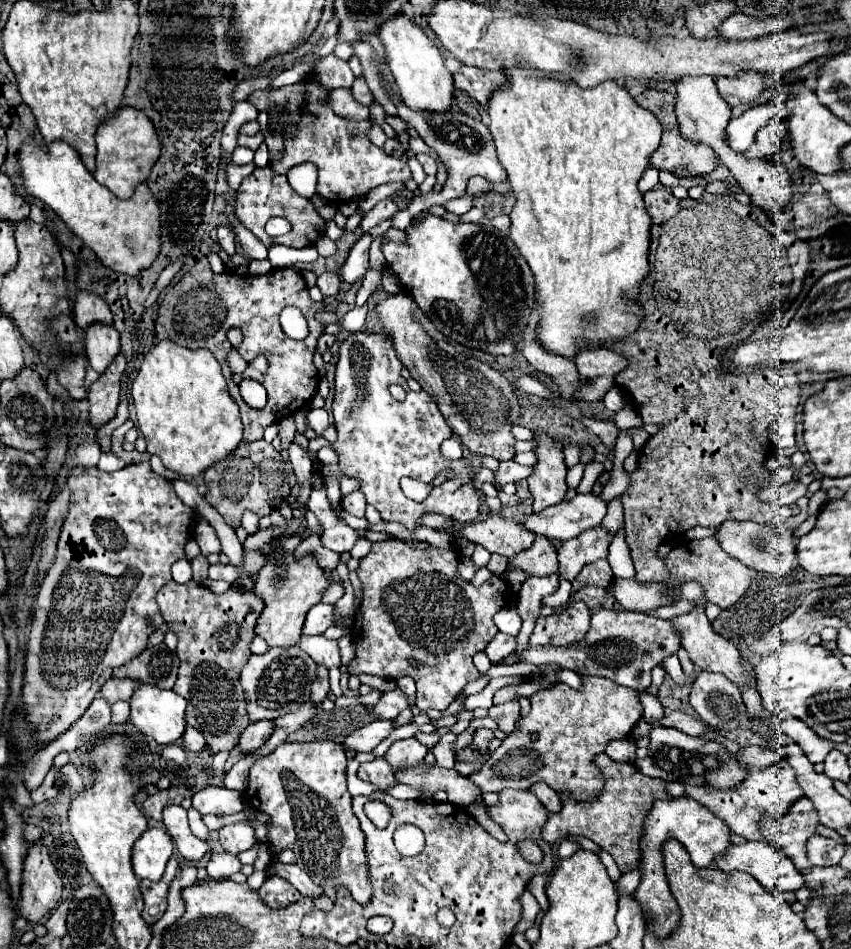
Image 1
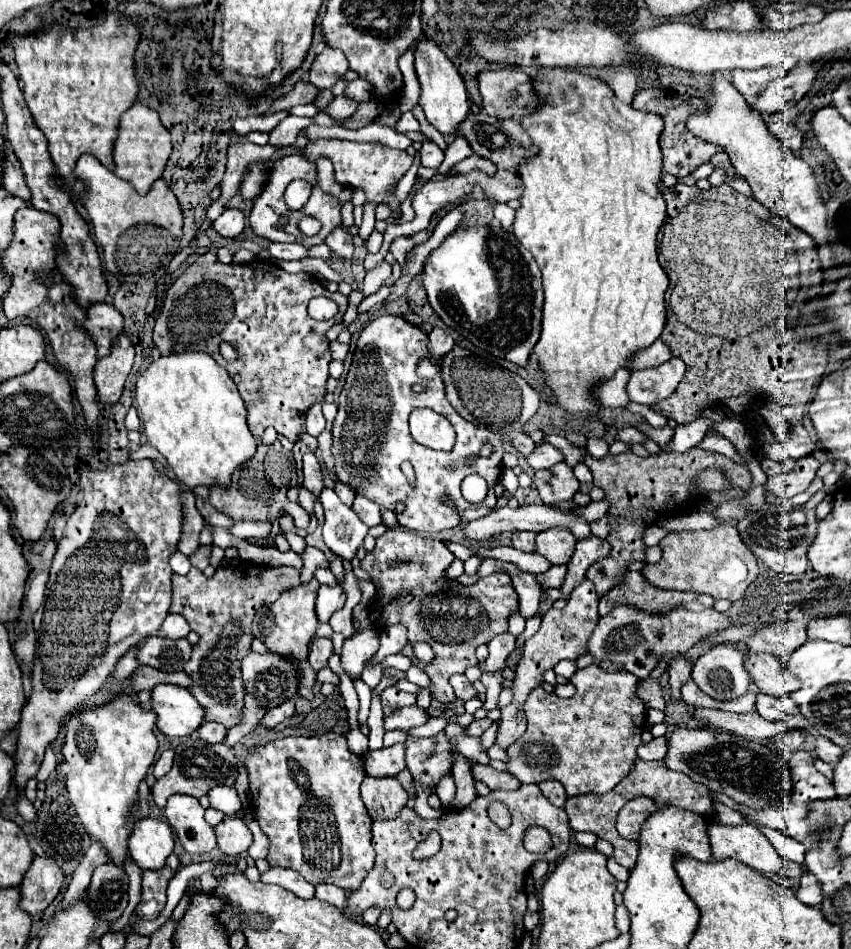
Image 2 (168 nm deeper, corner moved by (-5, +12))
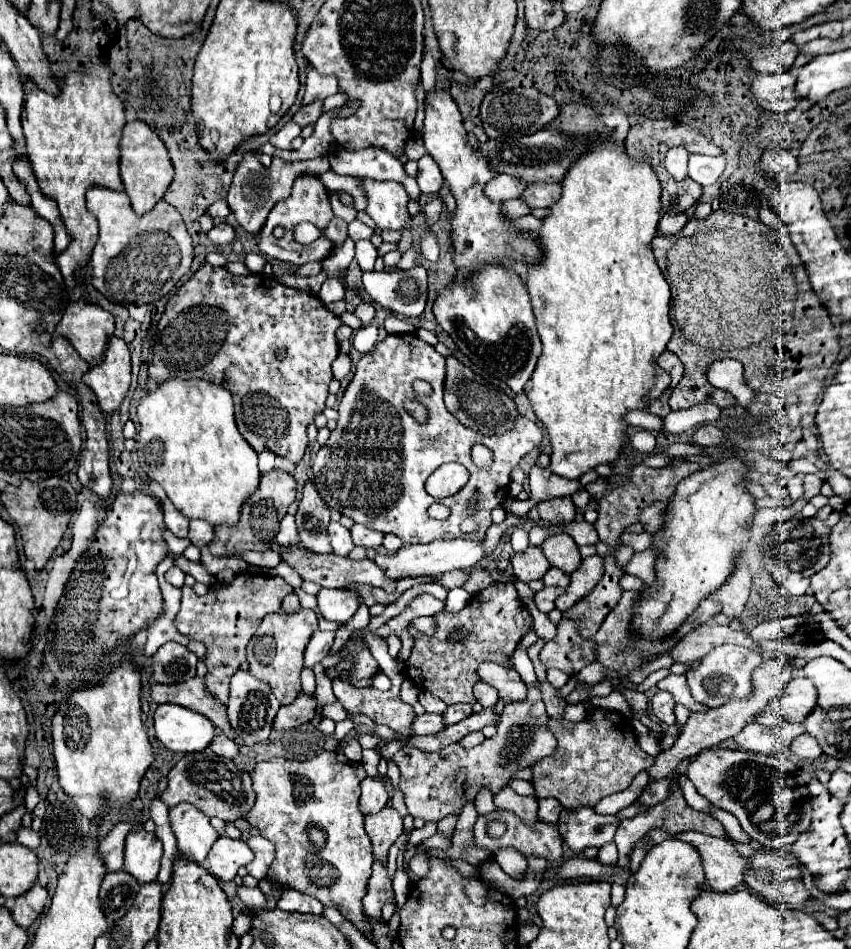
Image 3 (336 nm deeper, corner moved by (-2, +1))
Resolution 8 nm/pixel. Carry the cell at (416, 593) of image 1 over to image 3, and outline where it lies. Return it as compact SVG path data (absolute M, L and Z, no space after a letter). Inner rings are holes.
M494 583L482 589L478 597L474 597L462 611L440 611L434 615L434 619L434 635L424 635L412 625L408 627L408 633L414 639L414 647L410 659L406 661L406 675L418 689L432 693L446 705L460 701L474 703L472 685L476 679L480 679L476 673L478 665L482 661L494 661L498 665L510 661L514 647L532 627L532 617L522 607L514 583Z

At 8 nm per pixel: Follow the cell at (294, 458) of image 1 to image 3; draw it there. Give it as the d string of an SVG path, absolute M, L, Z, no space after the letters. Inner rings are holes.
M306 481L296 511L296 527L300 531L300 541L316 553L330 553L332 547L328 545L328 533L326 533L328 521L330 521L330 511L326 503L322 501L314 483Z

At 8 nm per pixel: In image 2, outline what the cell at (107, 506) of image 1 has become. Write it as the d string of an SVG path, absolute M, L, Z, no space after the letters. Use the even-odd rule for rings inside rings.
M129 460L127 464L109 464L105 470L85 470L81 474L81 490L83 500L67 518L63 538L57 544L45 602L33 618L37 634L37 654L31 672L33 694L21 714L15 752L15 788L19 796L27 782L39 772L43 752L57 738L65 718L79 710L103 686L107 676L115 670L115 662L129 648L149 636L157 636L171 606L173 570L169 556L177 550L181 536L181 484L155 470L151 460Z

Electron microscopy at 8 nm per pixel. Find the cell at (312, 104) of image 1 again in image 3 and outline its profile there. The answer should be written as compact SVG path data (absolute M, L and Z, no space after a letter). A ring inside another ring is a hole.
M358 177L358 185L366 195L366 213L374 219L380 229L402 229L408 217L408 195L402 183L376 181Z

